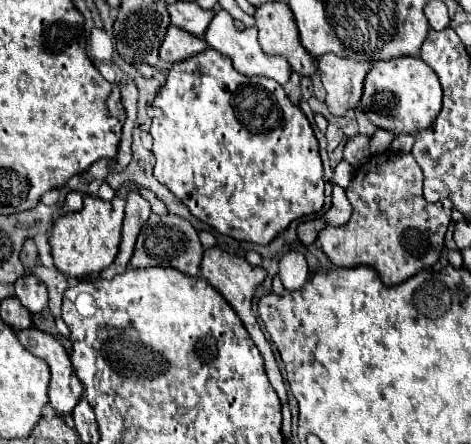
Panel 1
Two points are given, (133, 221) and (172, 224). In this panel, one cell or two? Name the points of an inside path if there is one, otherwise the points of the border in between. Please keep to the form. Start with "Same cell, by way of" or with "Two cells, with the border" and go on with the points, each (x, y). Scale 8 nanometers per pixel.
Two cells, with the border (128, 266), (134, 251), (134, 246), (139, 231), (141, 230), (143, 223), (147, 222), (149, 215), (152, 214)

